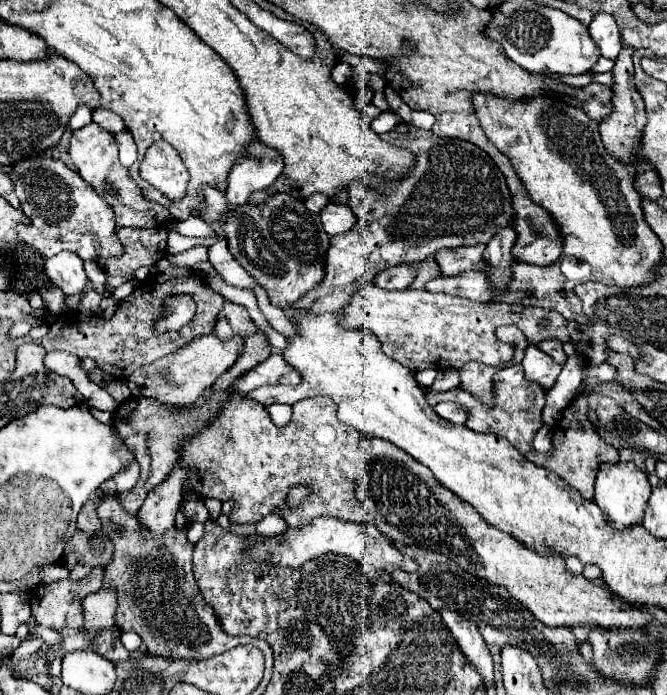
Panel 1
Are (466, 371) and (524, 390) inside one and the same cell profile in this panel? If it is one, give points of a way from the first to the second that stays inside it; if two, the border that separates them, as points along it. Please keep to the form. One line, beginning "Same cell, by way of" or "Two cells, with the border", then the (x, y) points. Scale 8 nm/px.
Two cells, with the border (460, 387), (475, 396), (476, 399), (482, 401), (483, 404), (492, 405), (494, 403), (494, 399), (492, 399), (494, 375), (500, 370), (501, 366)

